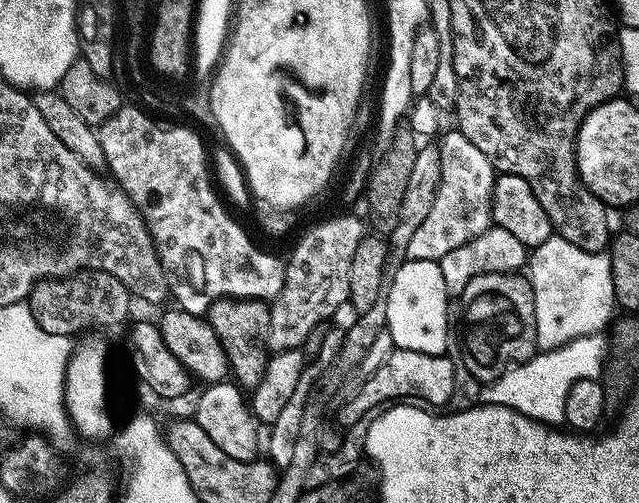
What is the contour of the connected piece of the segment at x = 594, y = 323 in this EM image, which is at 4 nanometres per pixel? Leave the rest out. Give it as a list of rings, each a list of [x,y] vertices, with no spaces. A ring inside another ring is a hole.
[[[553,234],[530,253],[530,268],[535,299],[535,342],[540,349],[561,348],[582,336],[598,336],[612,323],[617,305],[610,255],[586,252]]]

